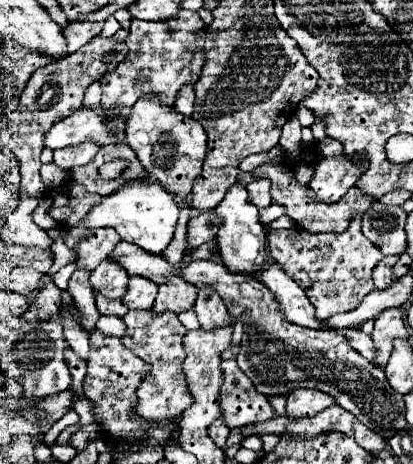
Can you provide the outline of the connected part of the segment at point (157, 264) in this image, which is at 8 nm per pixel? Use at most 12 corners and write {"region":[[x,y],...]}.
{"region":[[119,242],[109,258],[129,276],[165,284],[179,270],[163,256]]}

